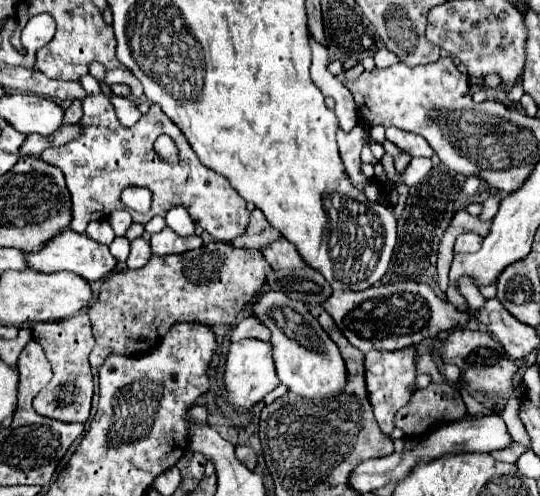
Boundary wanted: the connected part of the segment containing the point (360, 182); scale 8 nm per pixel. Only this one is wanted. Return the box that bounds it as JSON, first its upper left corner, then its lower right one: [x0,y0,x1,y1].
[336,123,372,191]

